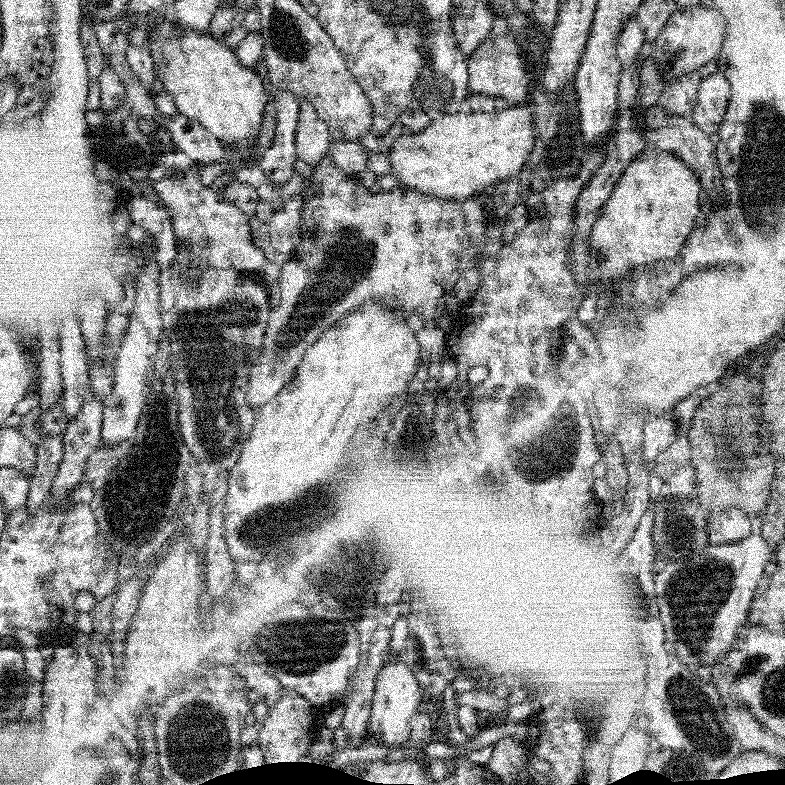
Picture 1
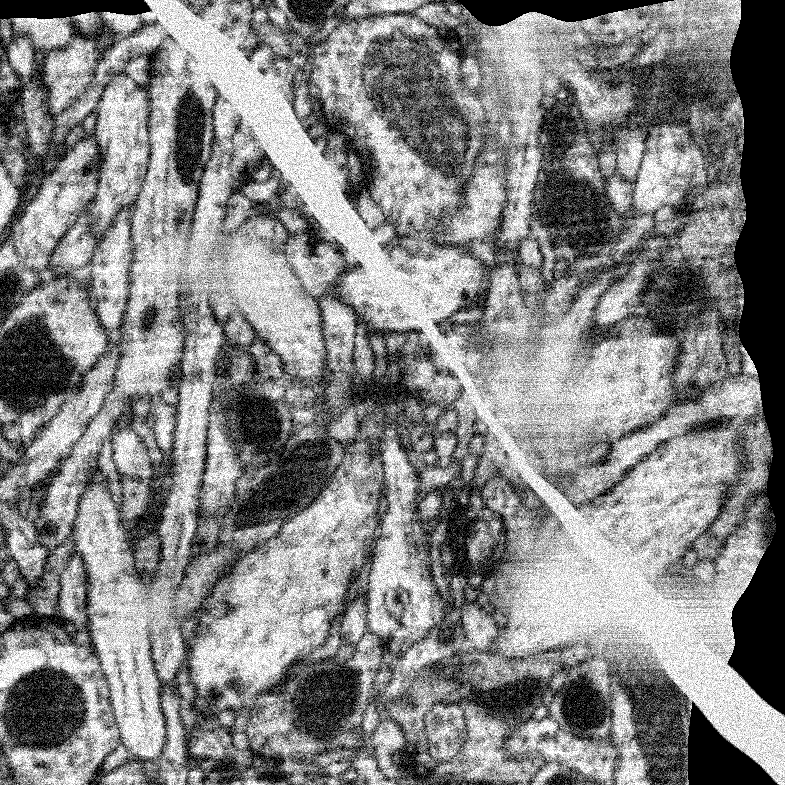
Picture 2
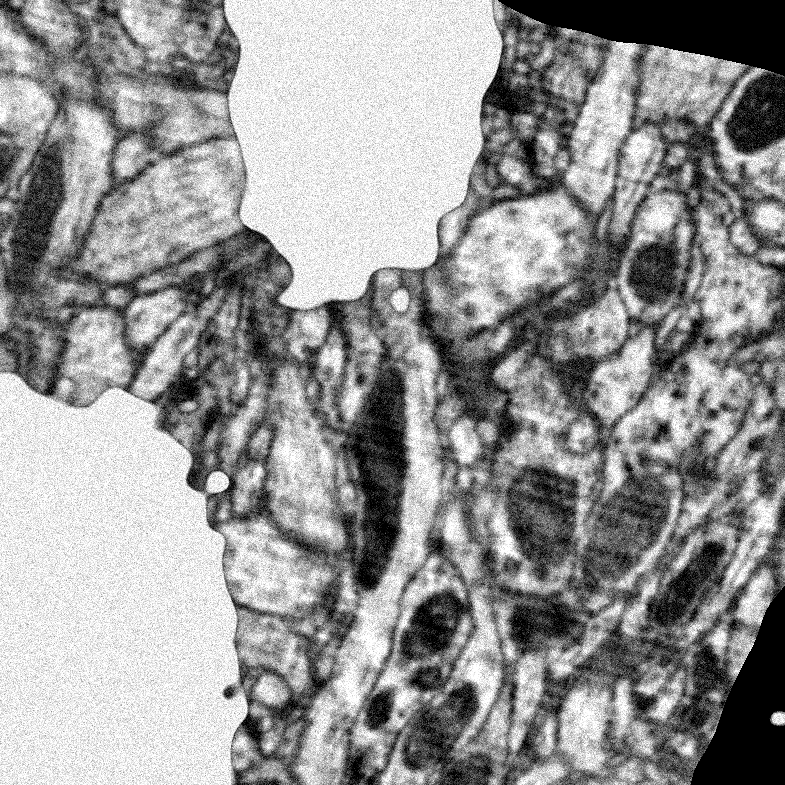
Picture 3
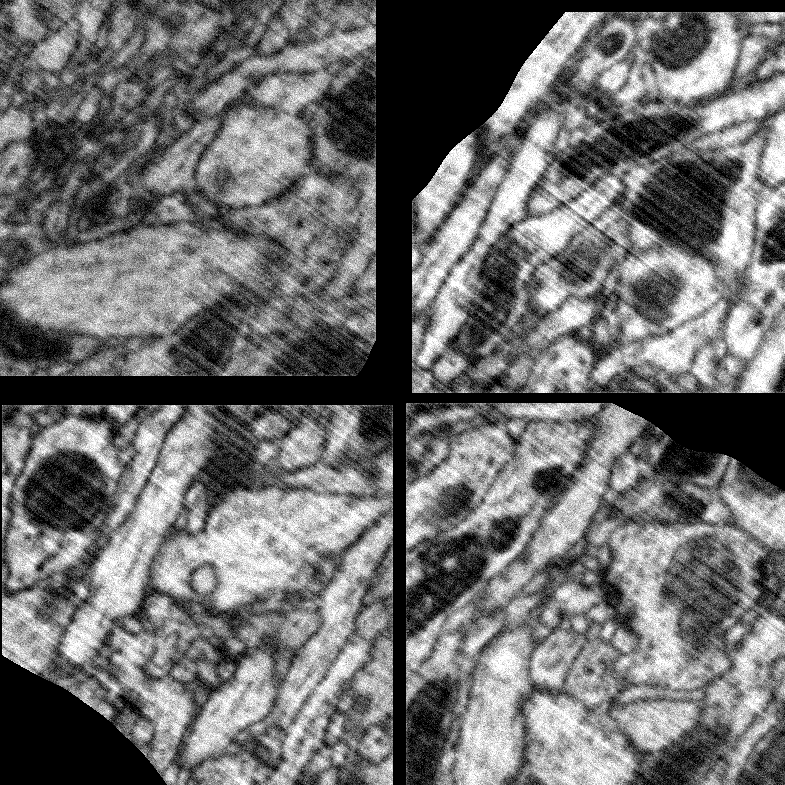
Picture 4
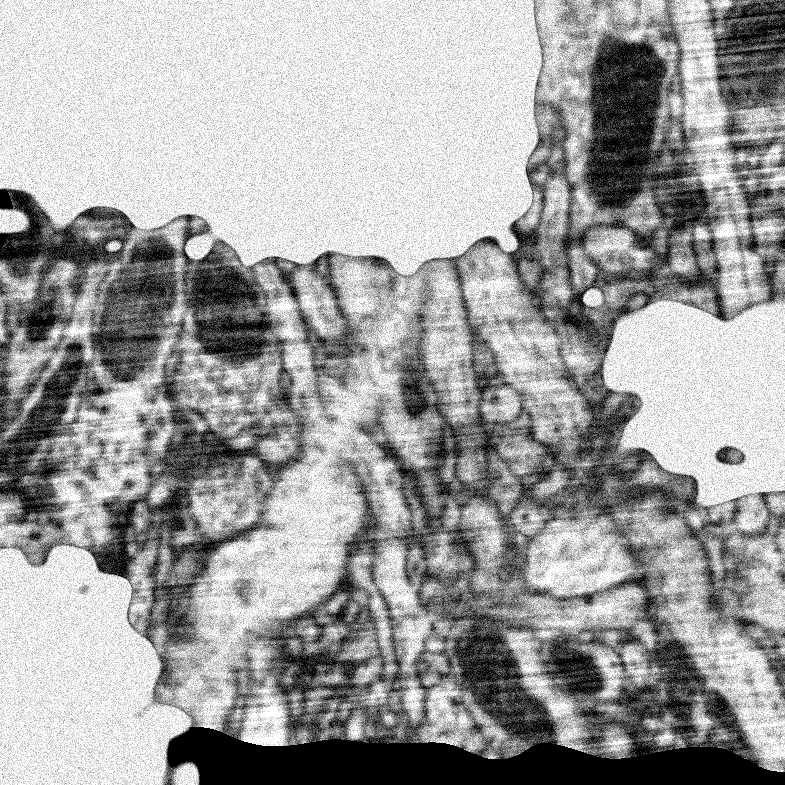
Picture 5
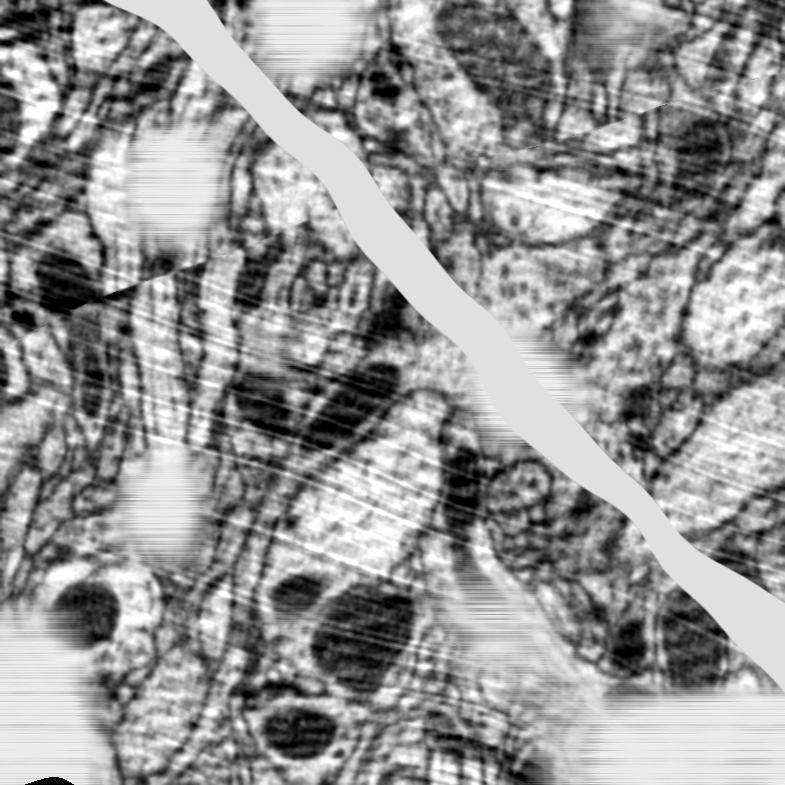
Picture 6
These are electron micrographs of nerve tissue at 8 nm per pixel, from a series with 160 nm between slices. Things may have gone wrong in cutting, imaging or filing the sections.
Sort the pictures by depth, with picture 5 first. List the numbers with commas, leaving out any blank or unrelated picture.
5, 3, 4, 2, 6, 1

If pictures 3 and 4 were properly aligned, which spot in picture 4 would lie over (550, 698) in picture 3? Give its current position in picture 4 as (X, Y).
(714, 115)

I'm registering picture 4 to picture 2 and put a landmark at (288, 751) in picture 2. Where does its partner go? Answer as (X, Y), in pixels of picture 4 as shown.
(231, 672)

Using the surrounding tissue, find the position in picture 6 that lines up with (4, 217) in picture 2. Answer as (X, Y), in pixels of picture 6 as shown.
(49, 136)

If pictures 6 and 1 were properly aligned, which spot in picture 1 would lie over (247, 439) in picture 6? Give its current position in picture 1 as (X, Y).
(182, 391)

